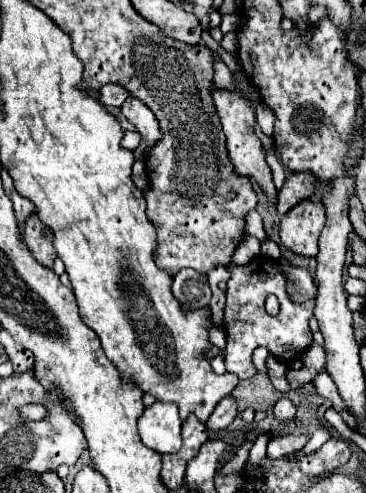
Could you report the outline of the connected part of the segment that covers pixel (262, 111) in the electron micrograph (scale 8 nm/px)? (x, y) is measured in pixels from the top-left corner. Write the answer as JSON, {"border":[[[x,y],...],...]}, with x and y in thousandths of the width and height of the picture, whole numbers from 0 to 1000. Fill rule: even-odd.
{"border":[[[716,207],[699,215],[699,243],[705,243],[716,268],[727,276],[743,276],[743,264],[749,264],[749,231]]]}

